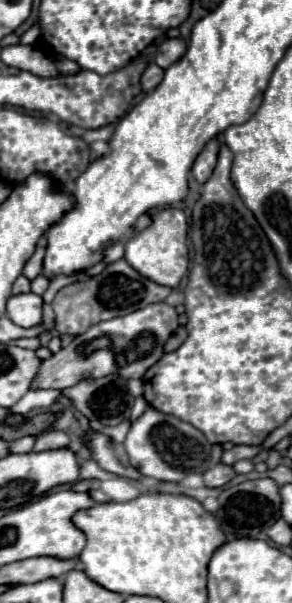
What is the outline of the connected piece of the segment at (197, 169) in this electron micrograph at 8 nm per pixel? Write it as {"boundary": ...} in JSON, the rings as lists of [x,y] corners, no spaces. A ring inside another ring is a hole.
{"boundary":[[[212,139],[210,143],[206,143],[202,153],[196,157],[196,163],[192,165],[192,175],[200,185],[210,179],[210,175],[216,167],[216,155],[218,155],[218,141]]]}

